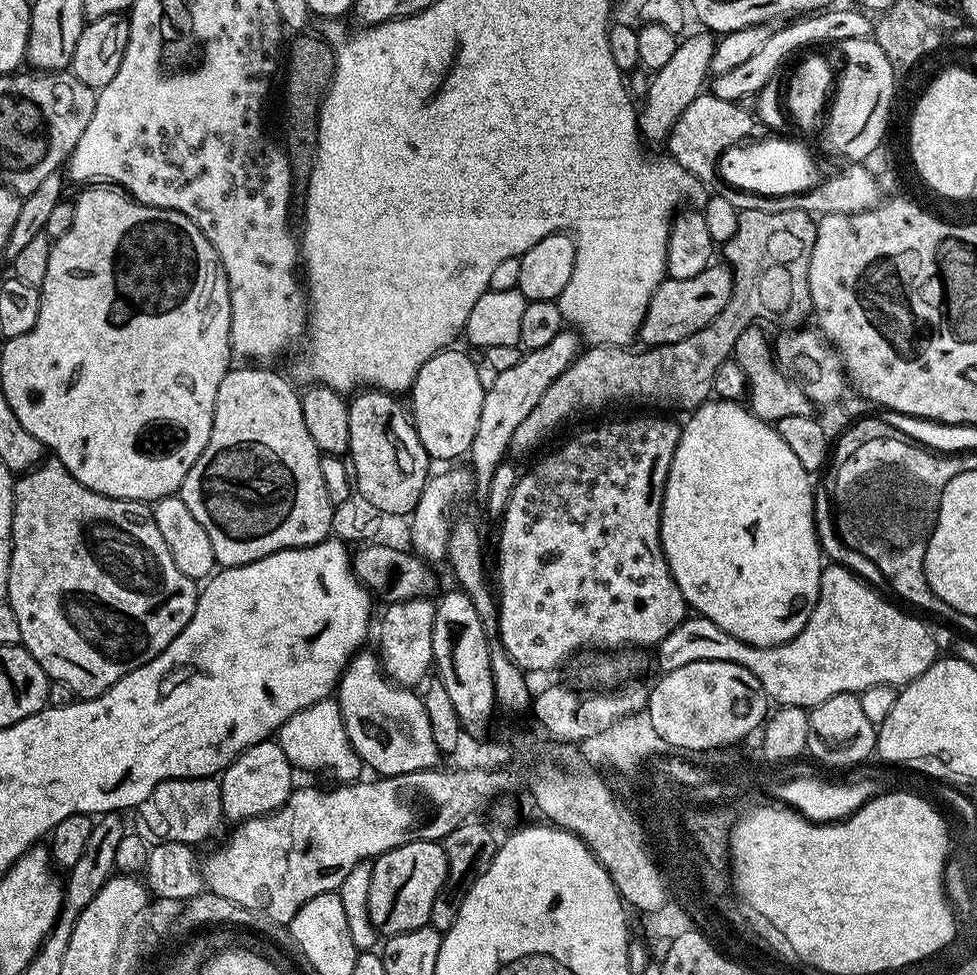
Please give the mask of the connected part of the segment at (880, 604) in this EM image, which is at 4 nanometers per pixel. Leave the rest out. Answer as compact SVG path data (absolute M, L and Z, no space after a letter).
M829 563L820 579L818 602L806 626L802 626L802 630L790 642L769 648L754 646L734 638L734 634L726 634L722 626L714 626L714 622L710 622L705 616L692 614L681 624L674 626L674 630L670 630L670 634L666 634L666 638L662 638L659 644L655 645L656 664L660 667L659 671L665 673L678 670L678 666L686 666L690 662L734 662L750 670L750 674L758 678L758 686L762 686L769 701L780 706L811 710L814 706L826 702L826 698L834 698L834 694L839 692L859 694L880 690L885 686L903 686L926 674L926 670L938 658L931 627L927 623L924 625L918 617L911 616L916 614L900 608L895 608L890 601L883 600L874 589L867 588L854 573Z

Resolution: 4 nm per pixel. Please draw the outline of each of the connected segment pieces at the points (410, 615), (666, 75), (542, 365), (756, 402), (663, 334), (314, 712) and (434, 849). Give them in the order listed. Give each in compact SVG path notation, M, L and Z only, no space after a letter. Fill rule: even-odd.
M429 597L408 599L387 605L380 620L380 667L393 684L416 686L427 672L433 671L435 603Z
M699 31L693 36L685 35L677 43L674 55L667 60L666 66L651 73L652 81L649 82L648 93L644 96L644 109L639 109L638 112L638 131L645 141L667 141L674 122L682 116L686 106L690 106L690 102L694 102L694 98L698 98L705 91L709 83L716 40L713 33Z
M561 330L558 338L554 338L547 346L541 346L533 352L525 351L520 357L518 366L511 370L502 370L491 377L490 383L484 389L482 402L482 418L478 418L478 430L474 433L474 442L470 453L470 469L475 477L475 491L487 493L490 478L494 478L494 470L501 460L509 455L514 430L526 419L526 414L538 406L538 398L546 394L550 382L558 378L576 361L582 351L582 341L575 331Z
M753 326L742 330L734 353L734 359L738 362L738 366L742 366L742 374L746 374L747 407L758 419L769 422L775 422L782 418L813 415L812 399L804 393L800 383L792 379L791 375L776 363L773 349L770 347L770 336L768 340L767 334L760 328L763 327Z
M724 262L709 264L706 270L702 270L702 274L694 274L694 278L666 278L650 298L638 333L639 343L642 342L641 345L644 346L669 344L682 342L690 338L690 334L698 334L702 326L714 322L714 318L722 314L722 310L730 302L731 293L732 270Z
M335 698L314 702L306 706L306 710L298 710L298 714L291 716L280 727L278 743L282 754L286 754L286 758L292 763L293 769L329 772L330 775L337 776L337 781L340 782L356 782L361 779L360 756L352 748L346 726L342 722L340 701Z
M411 840L375 857L372 866L368 910L369 922L377 933L387 938L425 927L434 906L434 898L438 898L444 888L444 879L448 877L443 843L435 840Z

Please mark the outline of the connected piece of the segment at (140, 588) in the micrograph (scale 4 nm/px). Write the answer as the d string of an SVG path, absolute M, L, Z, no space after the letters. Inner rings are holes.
M55 458L45 459L32 471L23 473L15 481L12 493L14 494L12 557L8 571L6 603L18 617L18 626L22 630L20 643L36 659L38 666L42 666L49 681L57 680L70 686L73 697L92 700L106 690L110 690L110 686L114 686L114 682L126 678L126 674L130 674L130 670L138 670L138 666L158 658L158 654L162 654L162 650L166 650L166 646L170 646L170 642L174 642L174 638L178 638L178 634L190 622L196 609L197 581L186 578L178 570L178 566L174 566L174 558L170 558L170 550L166 550L166 541L162 539L162 533L158 530L152 517L152 509L147 503L138 500L119 500L110 498L106 494L98 494L94 490L82 486L82 482L78 482L78 478L74 478L74 474L70 474L70 470L66 470L66 466L62 466ZM175 592L176 612L152 612L159 604L166 603Z

